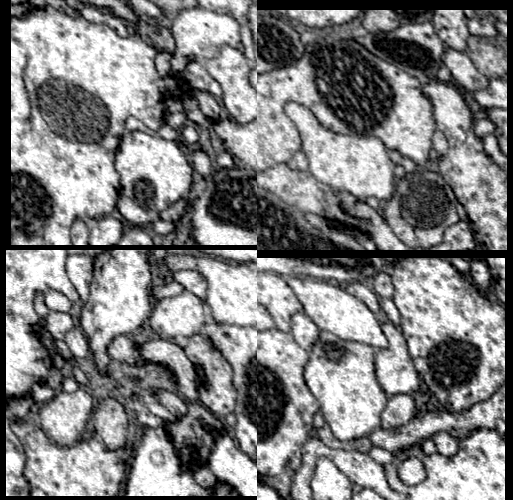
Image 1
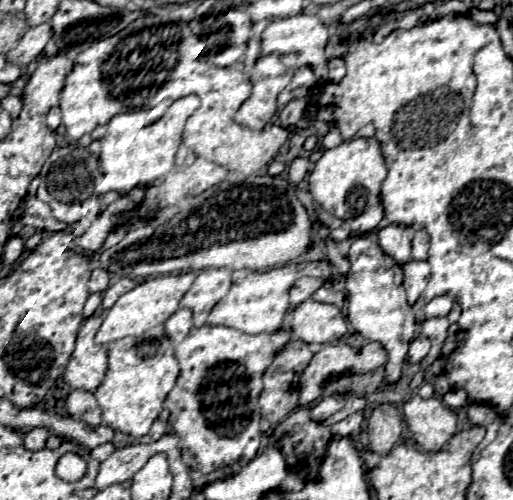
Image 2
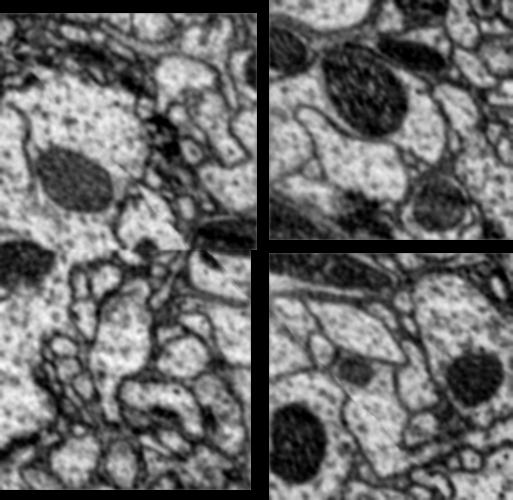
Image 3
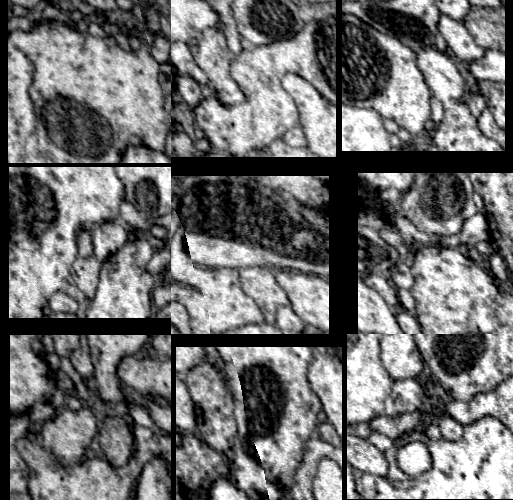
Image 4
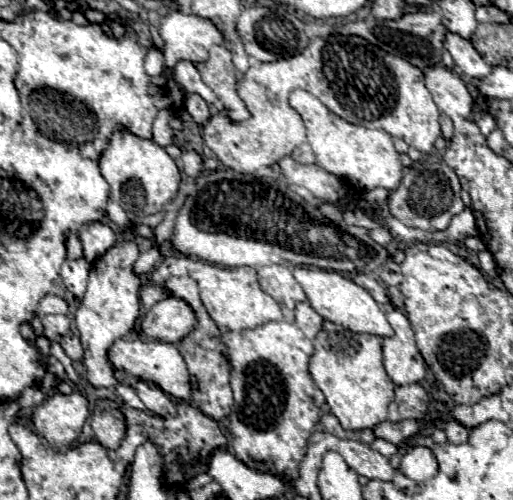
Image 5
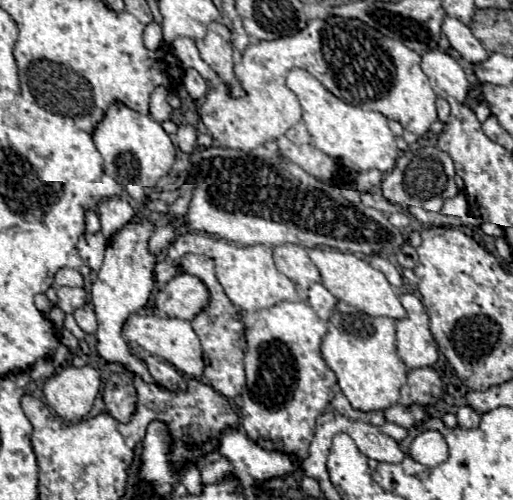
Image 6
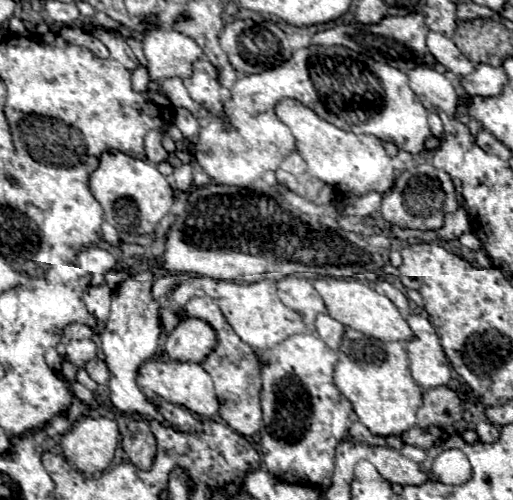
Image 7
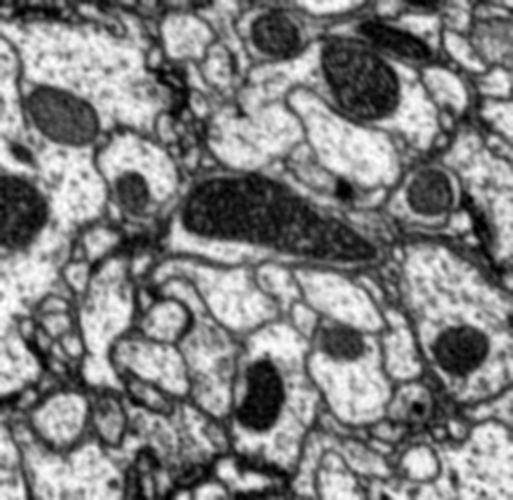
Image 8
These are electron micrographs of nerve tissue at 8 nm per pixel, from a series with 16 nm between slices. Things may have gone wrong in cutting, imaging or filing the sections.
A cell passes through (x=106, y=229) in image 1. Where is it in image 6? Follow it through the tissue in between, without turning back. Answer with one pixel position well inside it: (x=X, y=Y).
(x=114, y=214)

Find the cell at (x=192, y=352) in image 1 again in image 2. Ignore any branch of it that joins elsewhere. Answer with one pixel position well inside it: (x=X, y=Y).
(x=277, y=399)

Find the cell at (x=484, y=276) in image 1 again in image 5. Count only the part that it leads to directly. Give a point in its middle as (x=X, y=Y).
(x=487, y=261)

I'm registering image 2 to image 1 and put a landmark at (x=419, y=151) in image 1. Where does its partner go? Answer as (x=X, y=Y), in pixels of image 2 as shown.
(x=74, y=127)

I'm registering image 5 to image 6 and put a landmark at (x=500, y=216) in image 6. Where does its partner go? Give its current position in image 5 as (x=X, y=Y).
(x=507, y=229)

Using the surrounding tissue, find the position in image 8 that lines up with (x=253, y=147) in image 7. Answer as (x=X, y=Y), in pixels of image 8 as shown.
(x=263, y=134)

